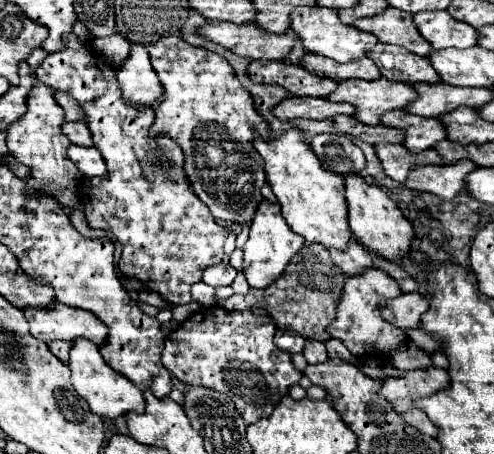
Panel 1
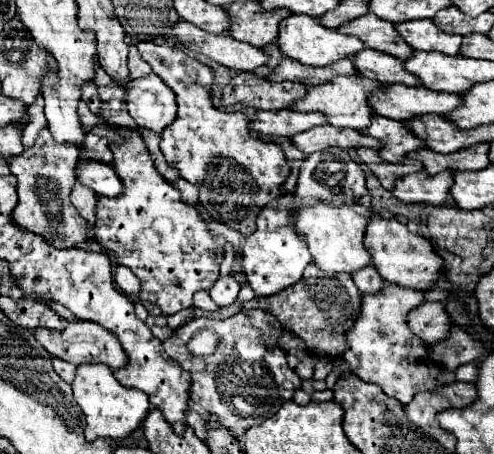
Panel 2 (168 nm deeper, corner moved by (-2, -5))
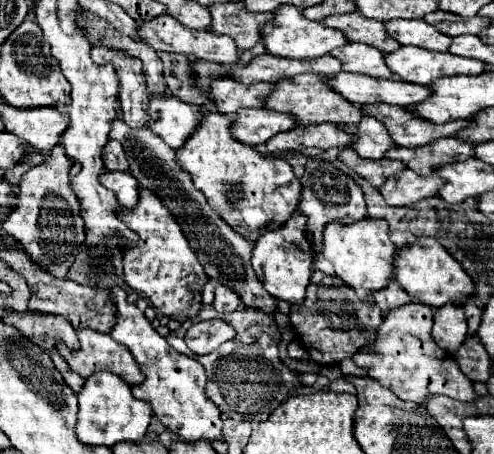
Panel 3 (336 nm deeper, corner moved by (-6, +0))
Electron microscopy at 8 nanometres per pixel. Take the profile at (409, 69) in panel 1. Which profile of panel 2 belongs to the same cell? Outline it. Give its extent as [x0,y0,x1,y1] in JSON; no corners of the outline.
[351,48,419,86]

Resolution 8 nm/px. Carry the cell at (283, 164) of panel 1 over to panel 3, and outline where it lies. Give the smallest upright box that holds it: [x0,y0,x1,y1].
[317,219,397,297]

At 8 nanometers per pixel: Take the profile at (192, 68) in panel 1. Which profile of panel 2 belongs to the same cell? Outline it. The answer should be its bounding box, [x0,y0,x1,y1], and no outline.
[137,42,291,236]

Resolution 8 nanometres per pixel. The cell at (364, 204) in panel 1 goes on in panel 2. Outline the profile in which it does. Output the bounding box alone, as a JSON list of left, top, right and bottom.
[365,216,445,292]

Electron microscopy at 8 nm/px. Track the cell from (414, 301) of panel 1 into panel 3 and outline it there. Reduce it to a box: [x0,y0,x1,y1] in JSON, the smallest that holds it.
[431,303,467,353]

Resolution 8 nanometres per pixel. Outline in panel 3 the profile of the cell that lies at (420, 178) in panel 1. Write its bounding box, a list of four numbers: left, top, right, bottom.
[379,169,445,205]

